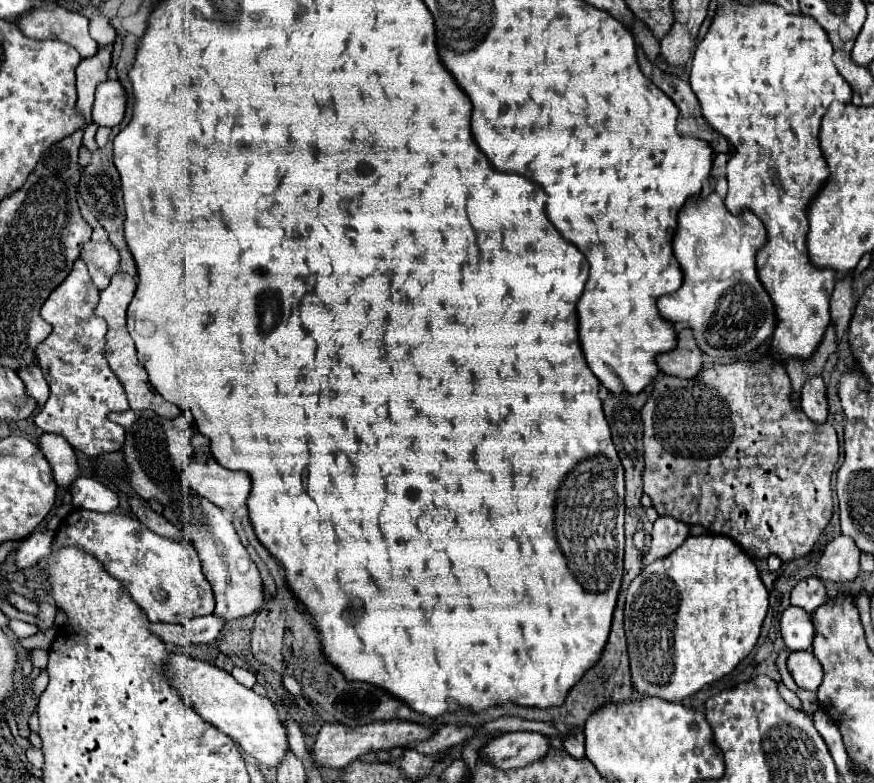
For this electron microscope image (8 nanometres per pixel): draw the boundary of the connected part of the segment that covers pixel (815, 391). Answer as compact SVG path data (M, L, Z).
M813 376L803 384L801 408L813 422L825 422L827 420L825 382L823 382L821 376Z

